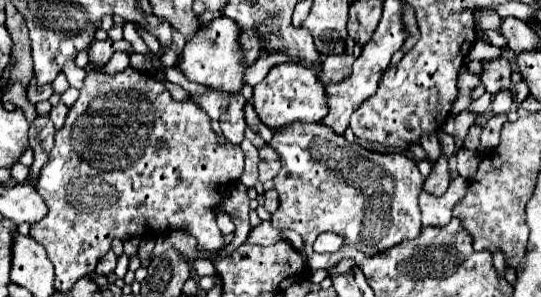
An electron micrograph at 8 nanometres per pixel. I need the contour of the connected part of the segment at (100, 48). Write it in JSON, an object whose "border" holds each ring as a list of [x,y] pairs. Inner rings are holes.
{"border":[[[107,39],[107,41],[93,41],[87,51],[89,51],[89,67],[101,67],[111,59],[111,55],[115,51],[133,53],[133,45],[129,41],[111,41],[111,39]]]}

